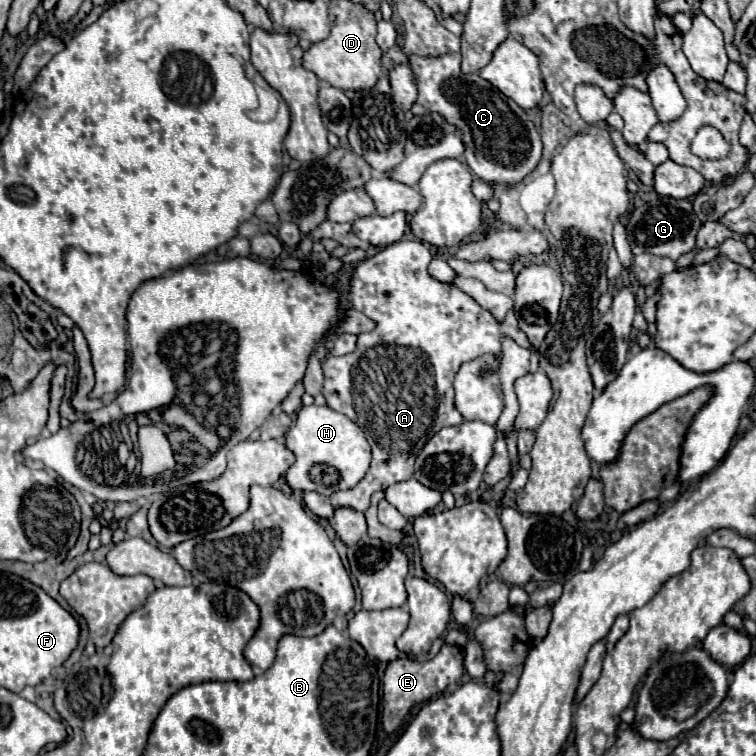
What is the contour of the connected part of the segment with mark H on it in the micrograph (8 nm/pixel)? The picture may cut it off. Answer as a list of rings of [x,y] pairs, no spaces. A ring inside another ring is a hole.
[[[316,404],[298,410],[292,428],[286,432],[286,446],[296,454],[296,462],[284,474],[290,488],[302,492],[314,490],[324,496],[356,486],[368,472],[372,460],[370,444],[362,428],[346,414]]]

